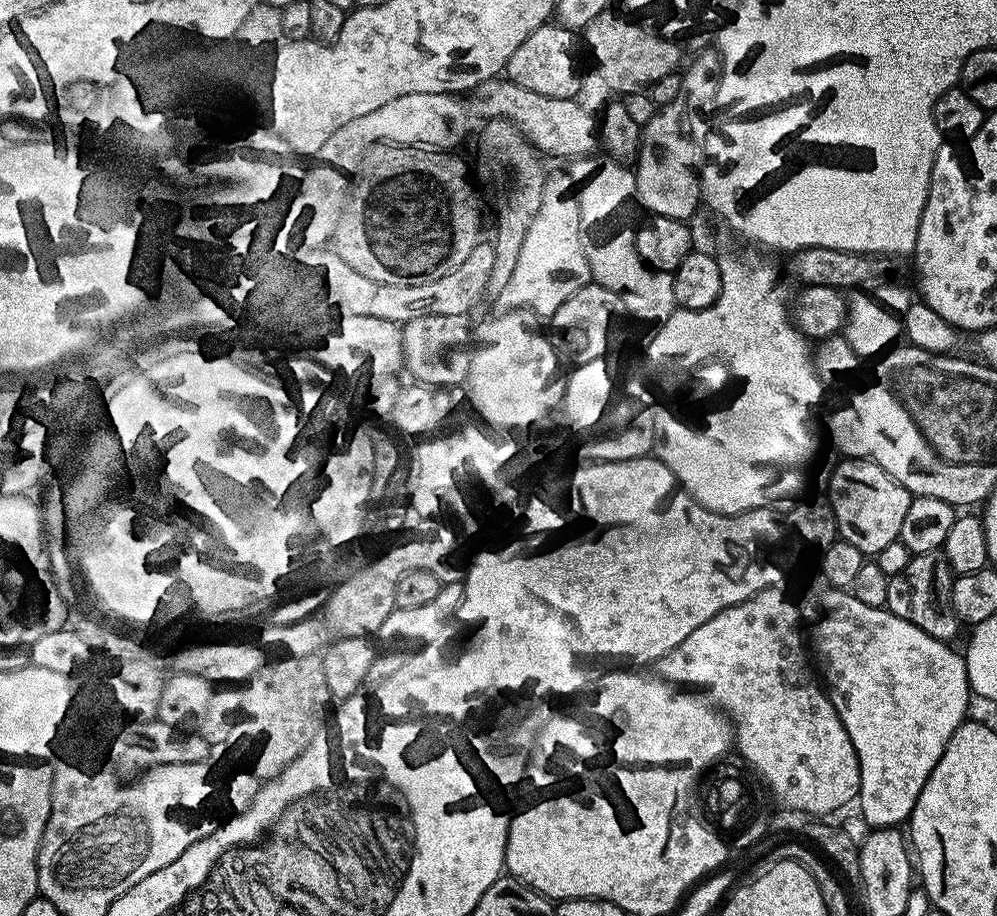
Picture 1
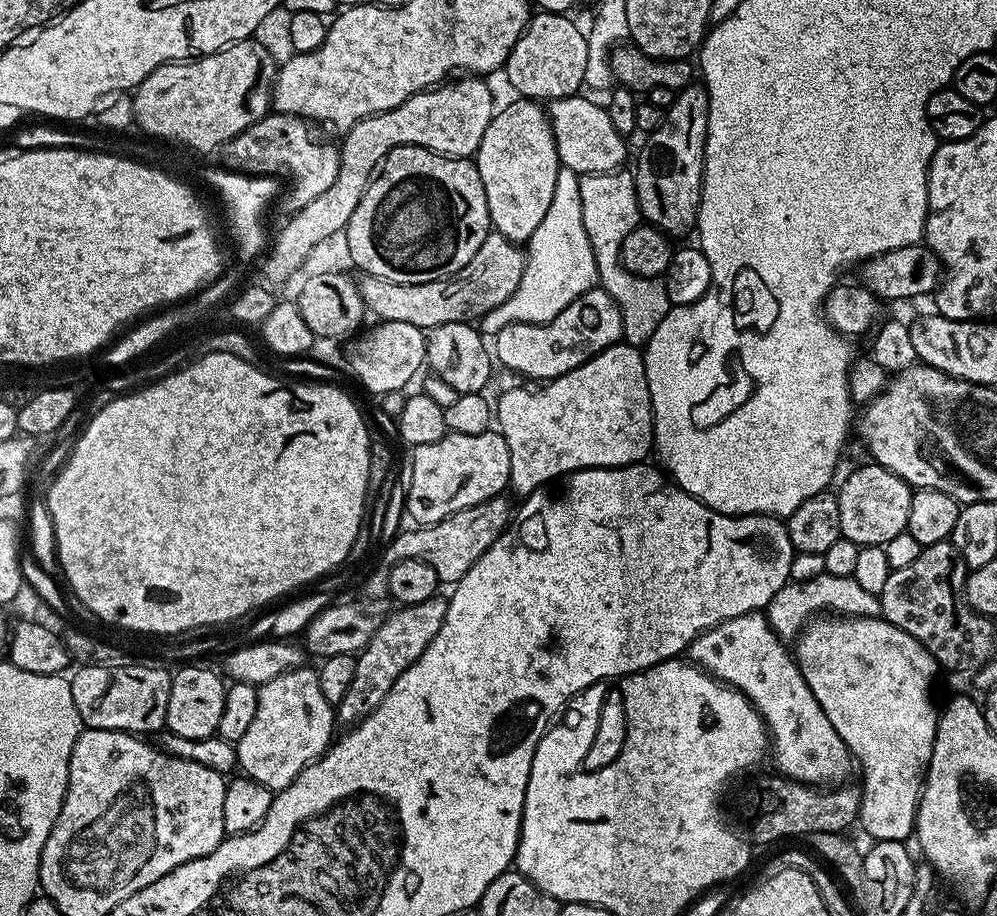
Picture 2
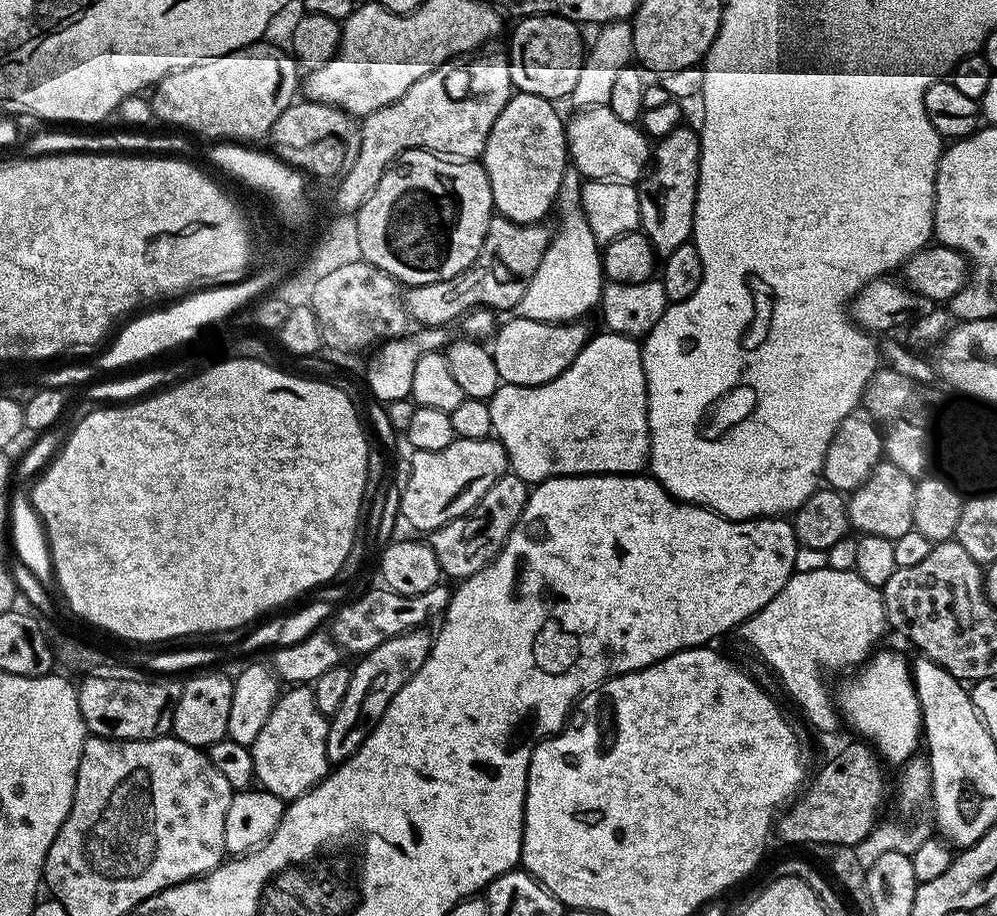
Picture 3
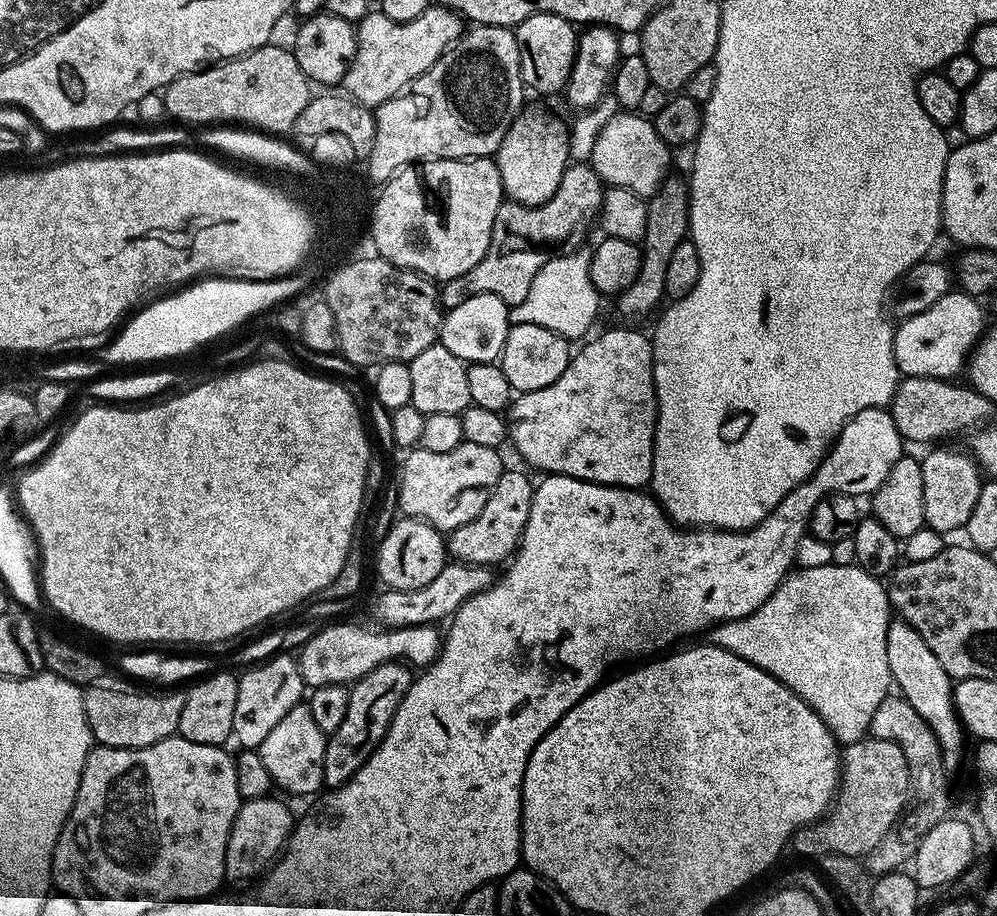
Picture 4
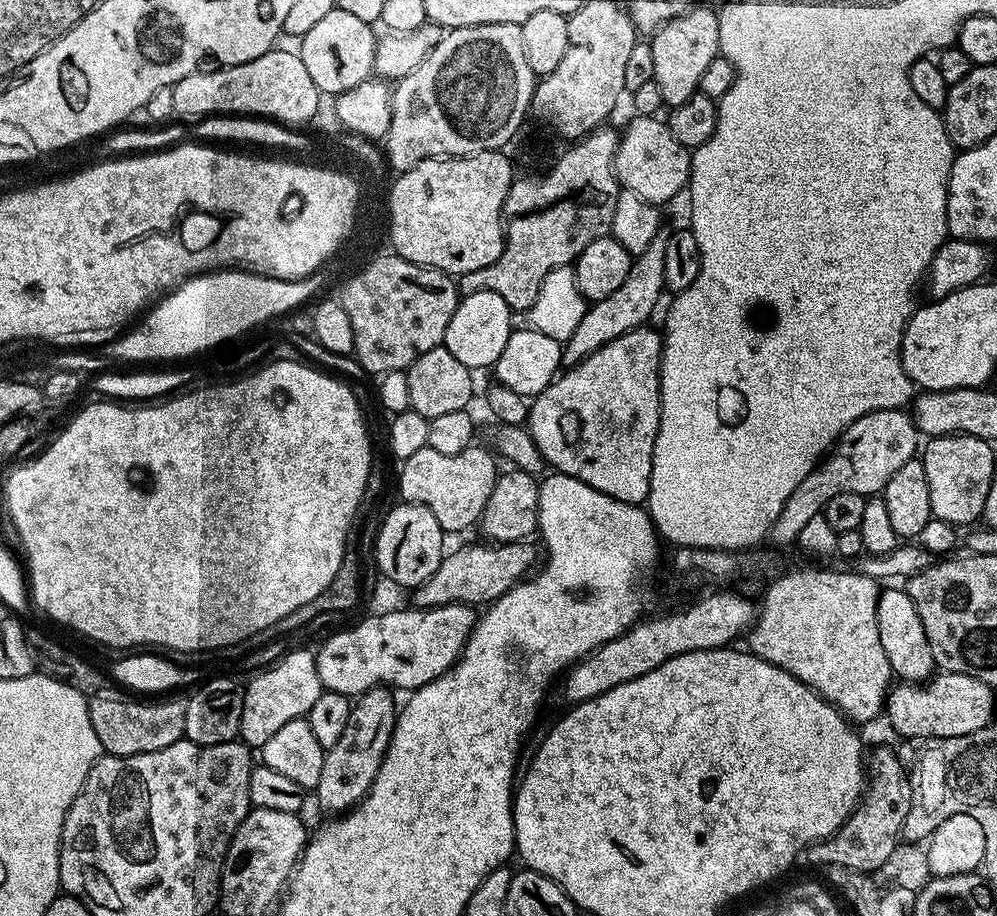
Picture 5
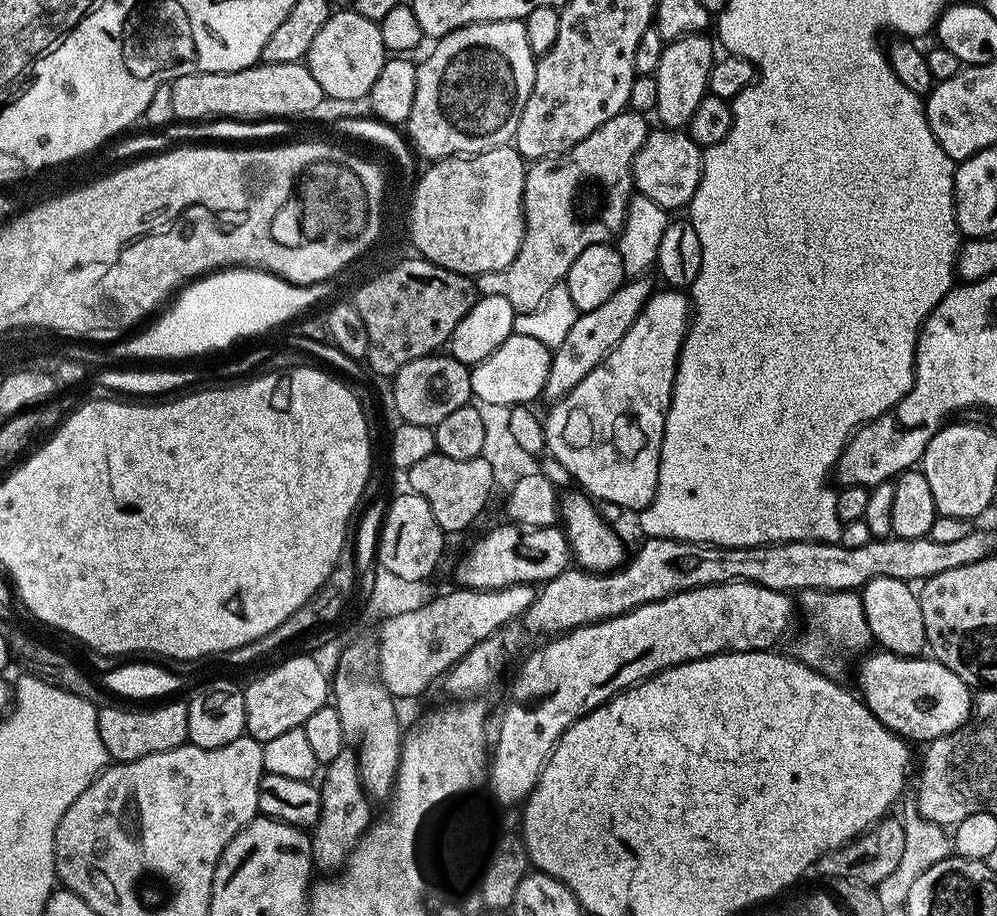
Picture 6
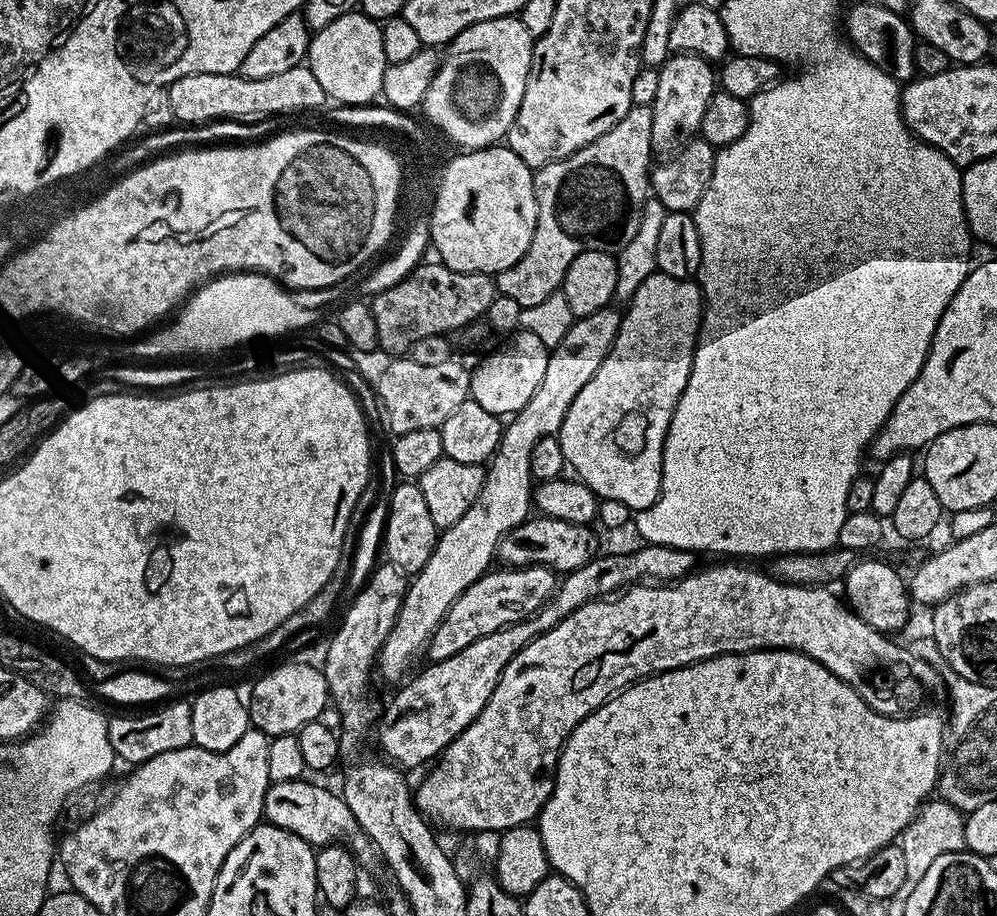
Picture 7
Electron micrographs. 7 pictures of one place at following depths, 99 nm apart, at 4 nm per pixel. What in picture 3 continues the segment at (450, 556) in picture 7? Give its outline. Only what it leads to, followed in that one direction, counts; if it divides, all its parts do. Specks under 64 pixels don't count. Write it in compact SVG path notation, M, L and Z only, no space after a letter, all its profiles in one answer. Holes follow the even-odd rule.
M688 127L676 128L655 141L650 156L650 171L643 177L639 189L640 228L660 254L678 250L678 246L689 243L692 238L700 169L700 138L695 127Z

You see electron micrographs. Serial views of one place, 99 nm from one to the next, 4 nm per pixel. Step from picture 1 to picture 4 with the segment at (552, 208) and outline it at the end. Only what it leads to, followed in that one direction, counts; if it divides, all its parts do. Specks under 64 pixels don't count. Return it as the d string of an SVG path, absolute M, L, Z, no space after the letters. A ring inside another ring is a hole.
M568 250L557 254L542 266L542 270L538 270L538 274L534 274L534 282L530 282L530 294L526 294L520 304L509 307L509 325L542 326L546 330L554 330L554 334L569 342L579 341L589 335L588 296L595 297L597 291L590 282L590 255L587 251L580 251L584 250Z

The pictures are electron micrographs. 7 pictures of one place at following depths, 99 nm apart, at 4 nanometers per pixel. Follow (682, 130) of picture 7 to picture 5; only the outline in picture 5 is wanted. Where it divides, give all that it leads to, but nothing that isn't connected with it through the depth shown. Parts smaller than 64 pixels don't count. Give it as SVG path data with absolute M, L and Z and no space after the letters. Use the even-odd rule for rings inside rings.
M689 7L686 14L666 22L662 30L651 37L654 54L654 80L669 109L682 106L686 98L698 91L706 66L720 55L720 17L708 8Z

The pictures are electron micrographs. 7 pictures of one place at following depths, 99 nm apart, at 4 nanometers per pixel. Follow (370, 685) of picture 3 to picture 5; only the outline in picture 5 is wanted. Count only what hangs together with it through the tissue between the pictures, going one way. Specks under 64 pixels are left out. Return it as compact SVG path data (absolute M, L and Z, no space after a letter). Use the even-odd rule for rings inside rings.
M387 686L371 688L363 692L361 696L355 697L350 719L346 722L346 731L342 738L338 738L335 746L330 746L324 753L324 765L322 774L318 778L318 786L314 789L314 796L328 814L343 814L360 802L363 796L368 793L378 770L382 766L382 758L388 749L388 743L392 737L392 731L396 725L398 715L398 700L394 697L393 689Z

